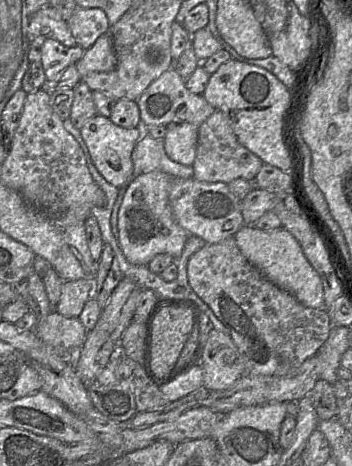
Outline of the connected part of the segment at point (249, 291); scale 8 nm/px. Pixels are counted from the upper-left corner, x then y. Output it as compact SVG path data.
M234 237L219 243L207 243L194 253L187 264L189 285L230 330L247 372L283 376L315 355L329 336L332 322L326 308L304 306L287 291L269 282L239 251Z

